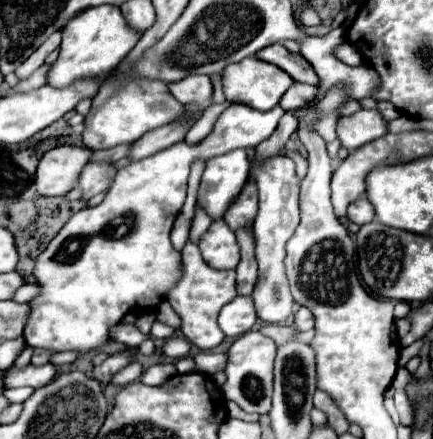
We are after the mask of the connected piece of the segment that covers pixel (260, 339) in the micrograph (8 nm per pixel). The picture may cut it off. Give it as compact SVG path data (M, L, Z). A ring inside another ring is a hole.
M246 332L234 340L228 350L228 362L224 368L226 382L222 384L222 394L234 400L246 412L264 414L272 406L272 366L276 356L274 340L262 336L260 332Z

